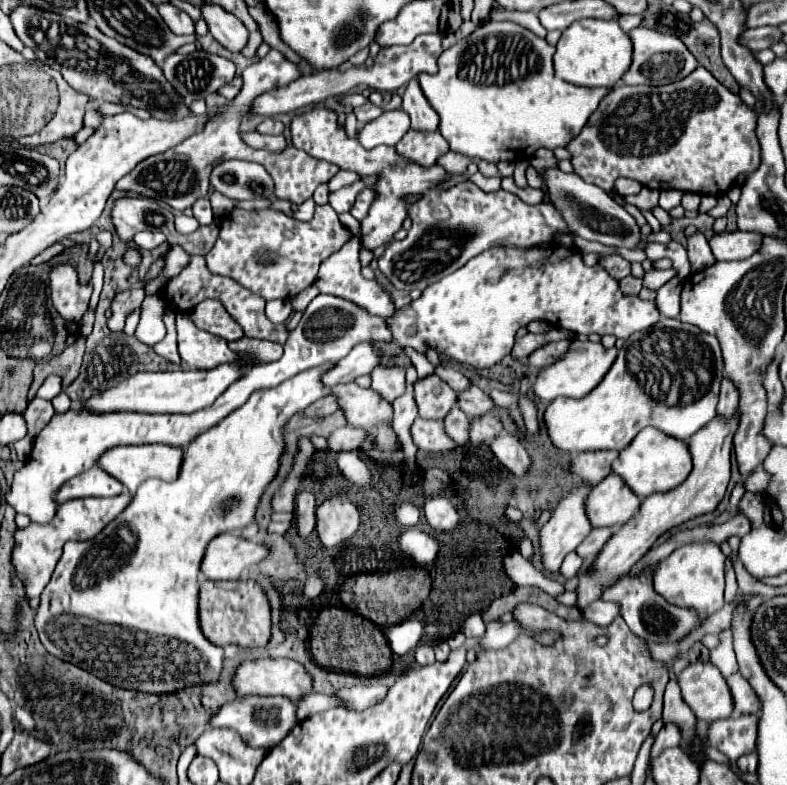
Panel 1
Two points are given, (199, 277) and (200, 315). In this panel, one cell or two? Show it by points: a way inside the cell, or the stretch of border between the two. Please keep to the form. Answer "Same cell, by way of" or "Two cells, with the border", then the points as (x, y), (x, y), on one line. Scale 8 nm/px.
Two cells, with the border (190, 314), (203, 301), (220, 301), (225, 311), (235, 320), (235, 323), (241, 326), (244, 336)

